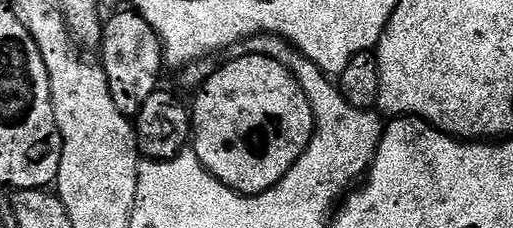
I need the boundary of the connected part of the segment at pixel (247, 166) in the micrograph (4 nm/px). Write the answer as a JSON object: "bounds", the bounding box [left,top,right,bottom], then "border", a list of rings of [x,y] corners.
{"bounds":[191,53,316,195],"border":[[[247,53],[241,59],[232,59],[225,67],[205,78],[196,95],[196,104],[191,104],[192,133],[191,150],[196,152],[200,164],[222,181],[232,191],[242,195],[260,195],[266,189],[278,185],[286,173],[302,157],[306,145],[312,139],[312,127],[316,123],[306,101],[306,93],[294,75],[268,55]]]}

